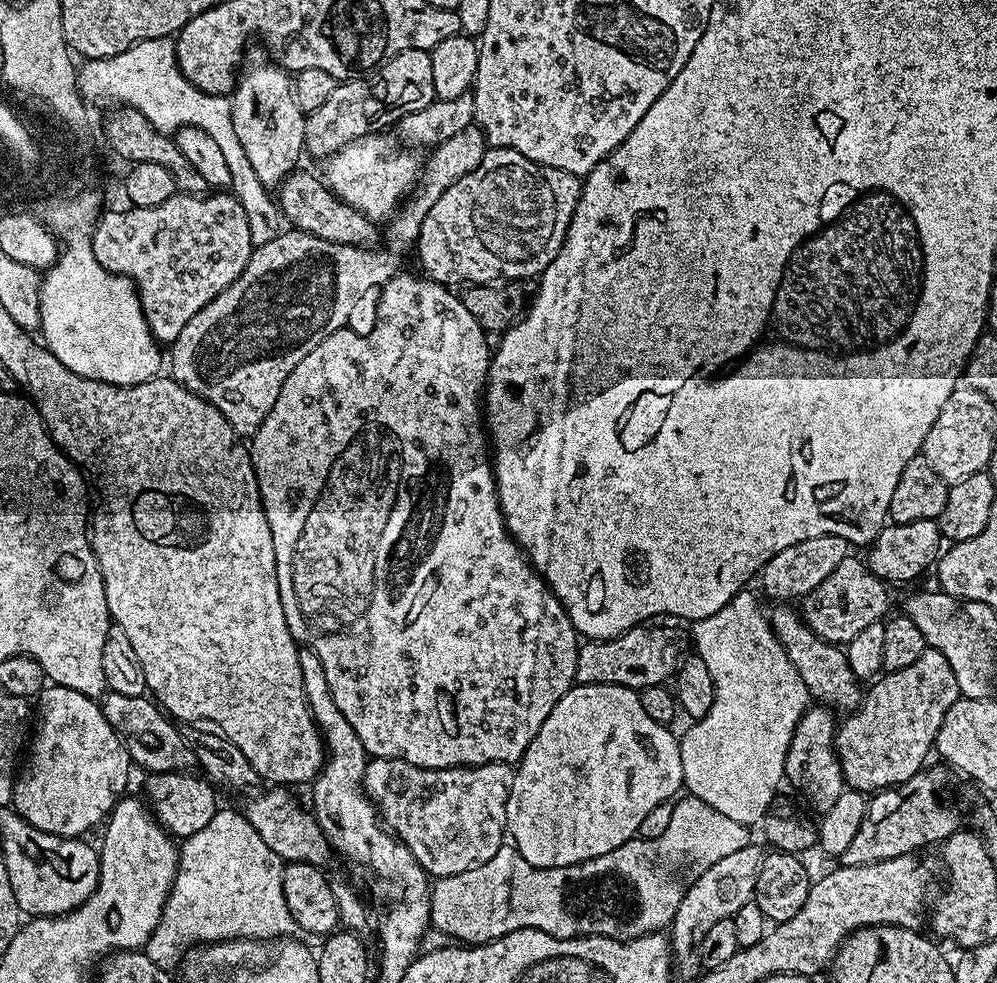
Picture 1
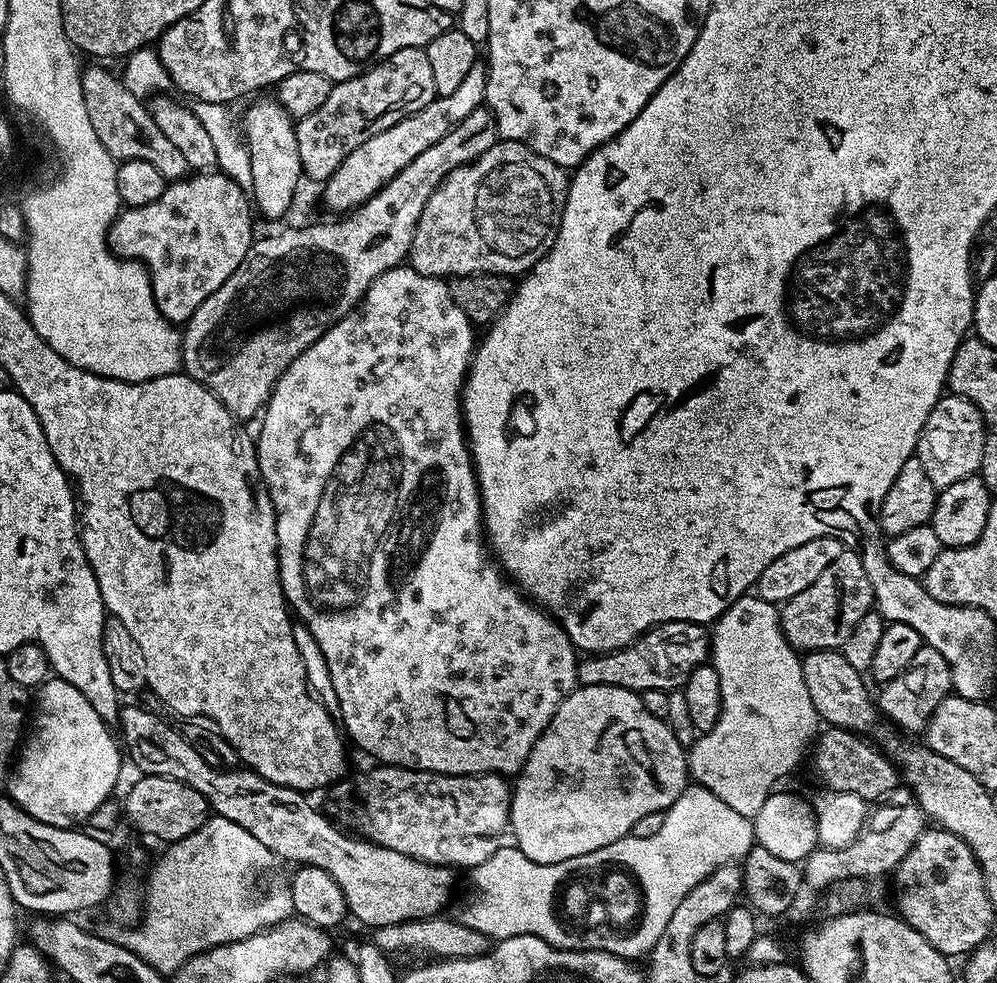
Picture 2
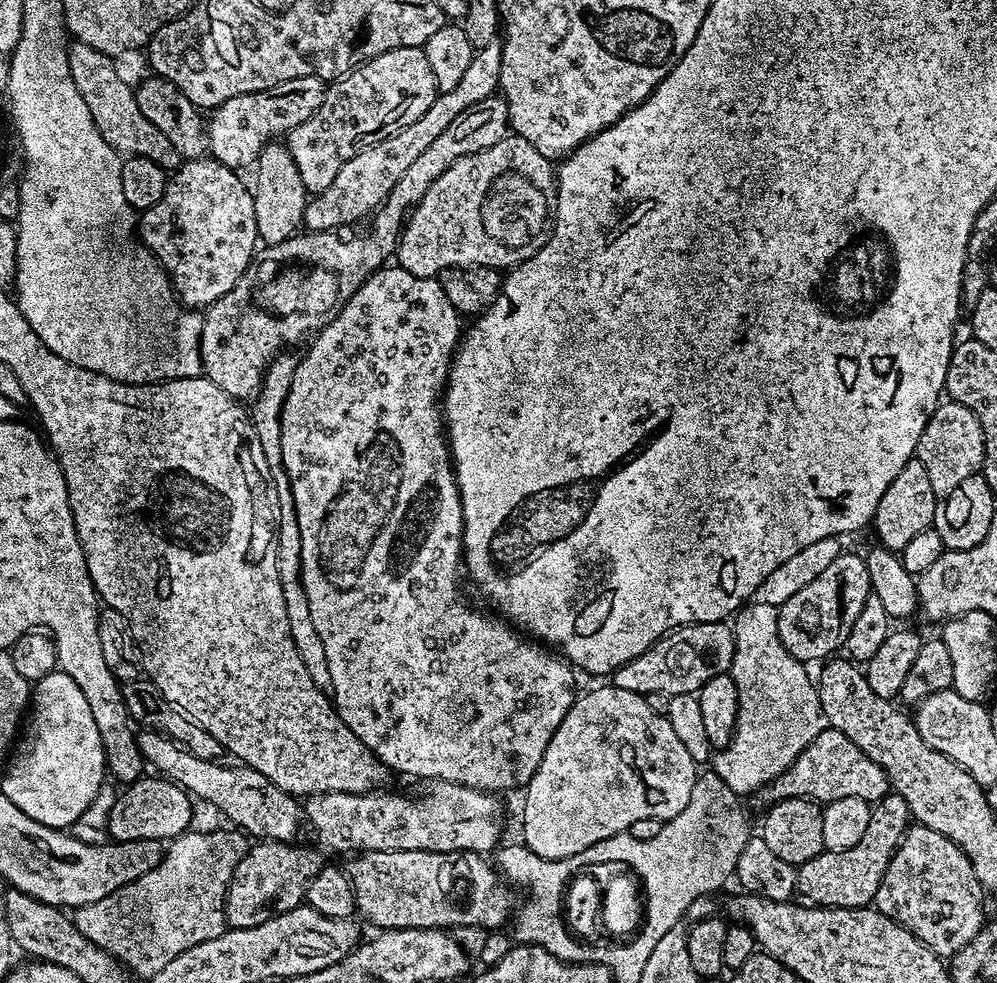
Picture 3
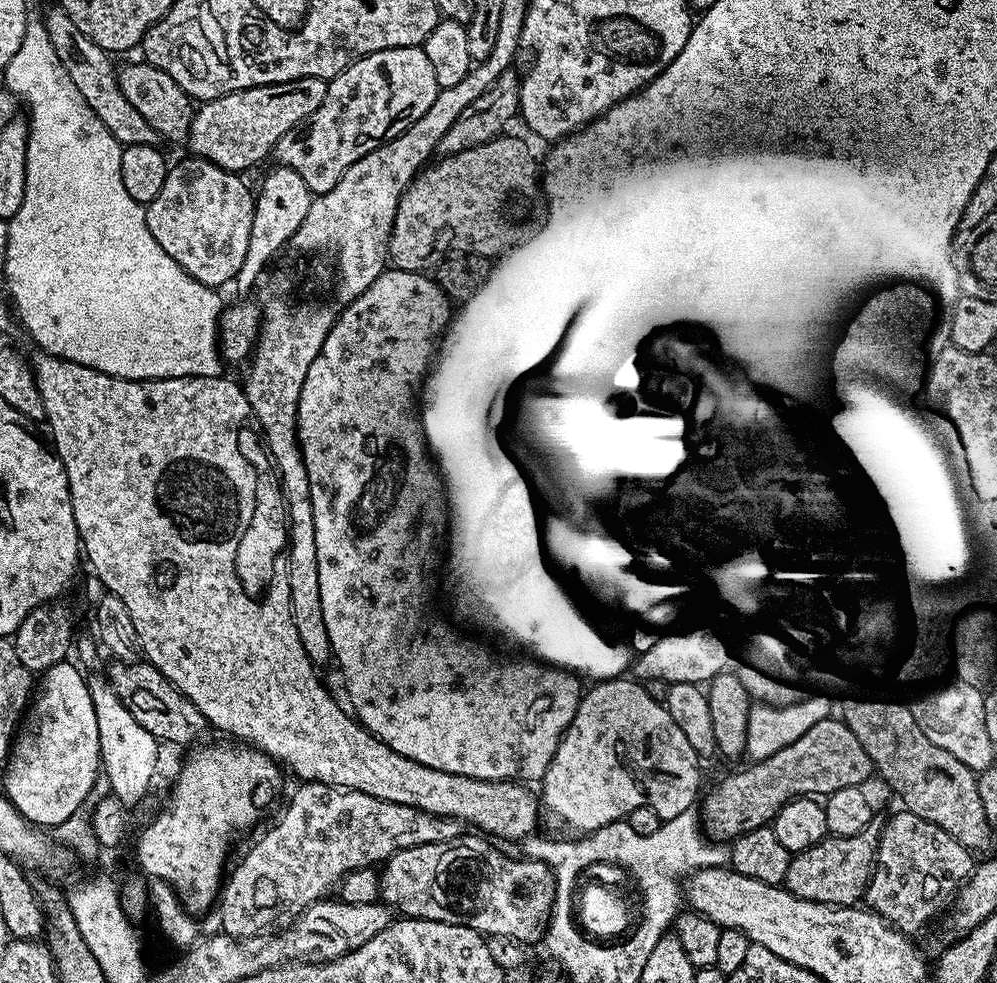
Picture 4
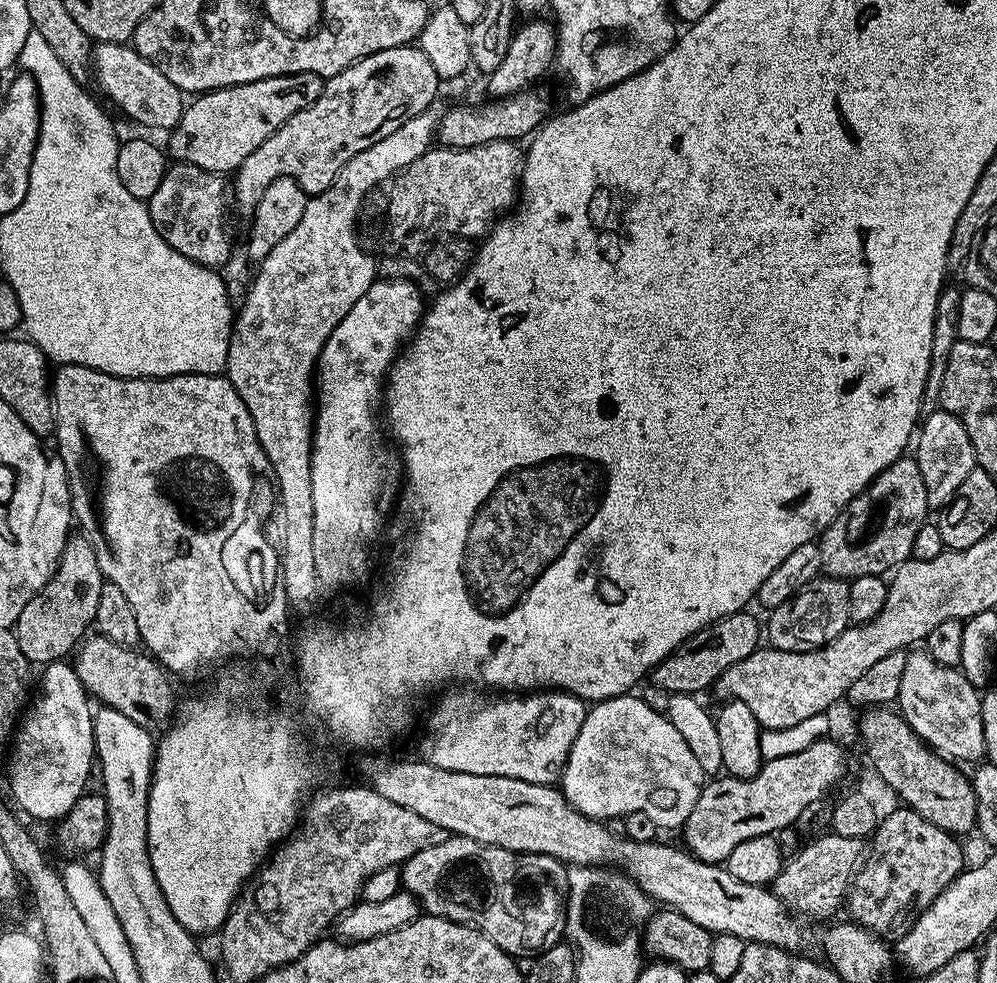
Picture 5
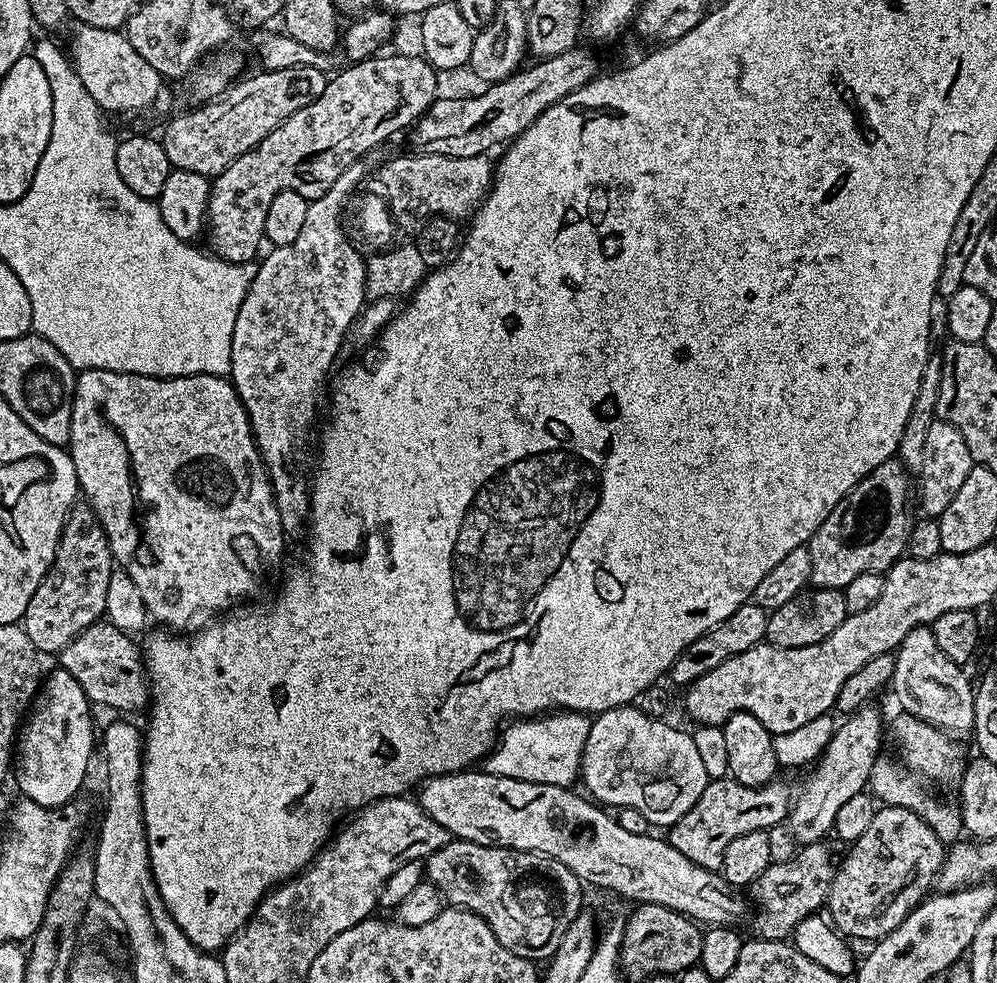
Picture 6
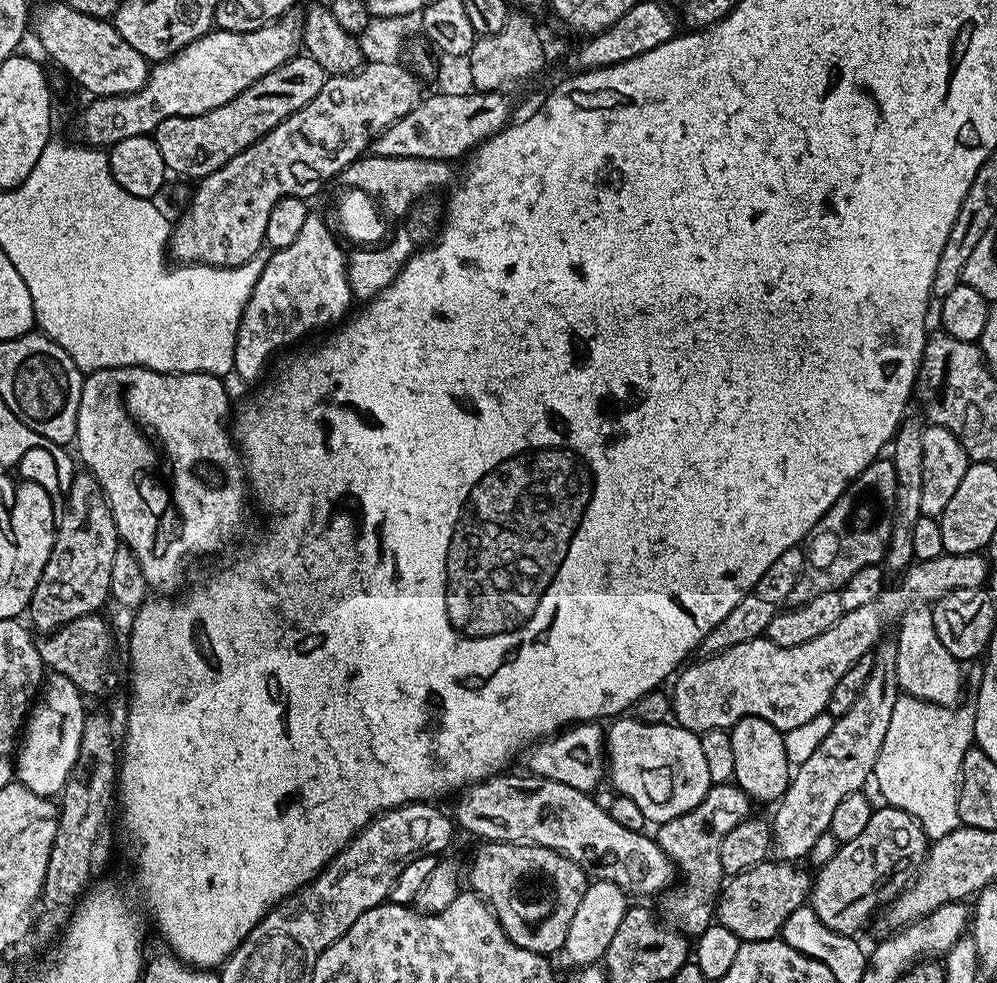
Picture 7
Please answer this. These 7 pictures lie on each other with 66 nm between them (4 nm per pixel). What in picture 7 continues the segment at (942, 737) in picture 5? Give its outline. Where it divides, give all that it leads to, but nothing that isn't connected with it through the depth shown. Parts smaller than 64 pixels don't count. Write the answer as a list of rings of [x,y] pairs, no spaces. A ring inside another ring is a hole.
[[[920,606],[905,612],[898,621],[898,627],[900,629],[894,633],[894,639],[898,646],[896,673],[901,693],[942,707],[959,705],[962,700],[960,691],[964,688],[964,676],[960,673],[962,664],[953,658],[946,646],[942,646],[938,630],[934,630],[931,607]]]

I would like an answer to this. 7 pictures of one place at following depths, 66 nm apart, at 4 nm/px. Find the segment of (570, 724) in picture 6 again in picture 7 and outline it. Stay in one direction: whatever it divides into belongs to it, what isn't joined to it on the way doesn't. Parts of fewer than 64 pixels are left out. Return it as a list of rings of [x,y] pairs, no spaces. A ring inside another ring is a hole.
[[[599,723],[573,724],[563,730],[533,743],[527,749],[527,771],[533,776],[550,778],[554,782],[563,782],[565,786],[574,786],[574,790],[595,793],[600,779],[606,776],[606,732]]]

